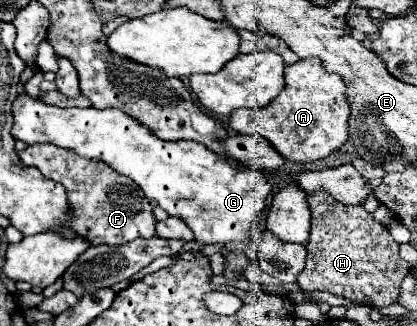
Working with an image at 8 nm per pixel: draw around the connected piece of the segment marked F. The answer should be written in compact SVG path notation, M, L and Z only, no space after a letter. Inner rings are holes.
M53 144L27 146L19 152L19 158L25 166L35 166L49 180L63 184L63 188L67 190L67 204L71 212L71 220L67 226L79 236L91 240L93 246L117 246L135 238L155 236L155 218L151 214L155 204L143 196L141 188L137 188L133 180L113 172L113 168L109 168L105 162L83 158L63 148L53 148Z

